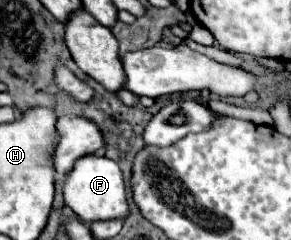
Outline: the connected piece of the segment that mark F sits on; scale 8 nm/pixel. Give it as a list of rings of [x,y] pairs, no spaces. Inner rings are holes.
[[[90,154],[74,164],[64,184],[64,200],[86,224],[96,220],[126,220],[130,214],[122,170],[114,160],[106,156],[98,158]]]

